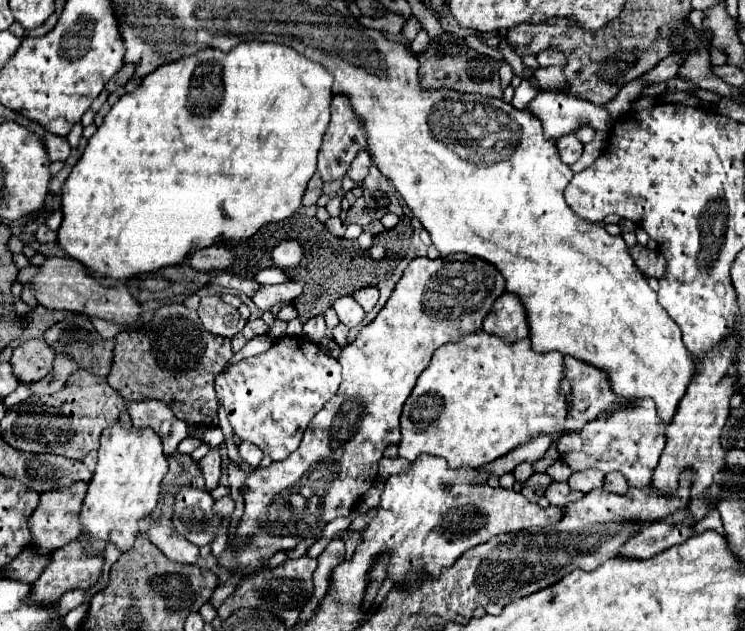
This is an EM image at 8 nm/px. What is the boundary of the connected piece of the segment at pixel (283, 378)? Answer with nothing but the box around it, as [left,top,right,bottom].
[214,337,340,461]

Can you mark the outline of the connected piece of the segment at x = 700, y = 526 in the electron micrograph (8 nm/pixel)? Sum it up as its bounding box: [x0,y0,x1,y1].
[695,505,725,536]

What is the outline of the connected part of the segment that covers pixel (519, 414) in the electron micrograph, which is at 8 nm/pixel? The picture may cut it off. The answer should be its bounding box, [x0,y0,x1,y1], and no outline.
[398,331,566,469]

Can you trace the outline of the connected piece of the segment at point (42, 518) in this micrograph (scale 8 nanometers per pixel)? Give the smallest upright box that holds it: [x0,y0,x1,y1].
[28,483,88,555]

